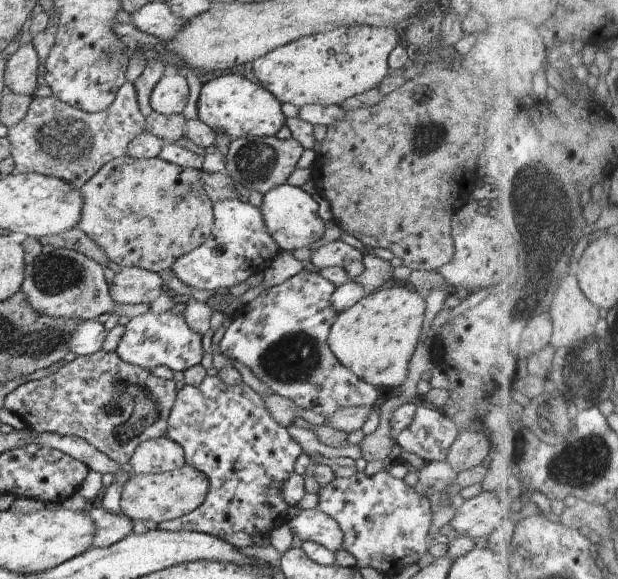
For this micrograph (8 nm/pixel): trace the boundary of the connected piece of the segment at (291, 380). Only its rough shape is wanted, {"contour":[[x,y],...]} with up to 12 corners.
{"contour":[[303,269],[236,310],[216,349],[331,415],[381,391],[327,344],[336,286]]}

